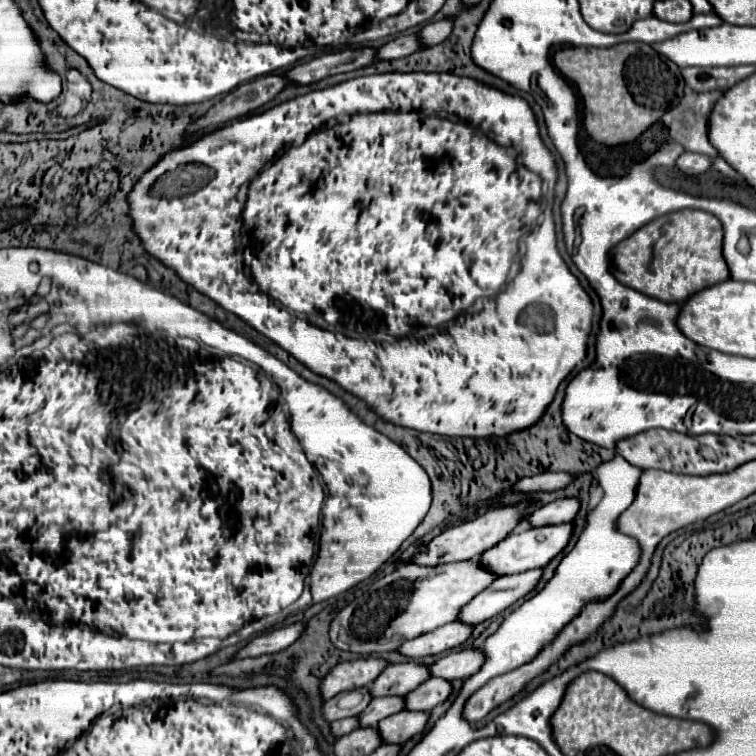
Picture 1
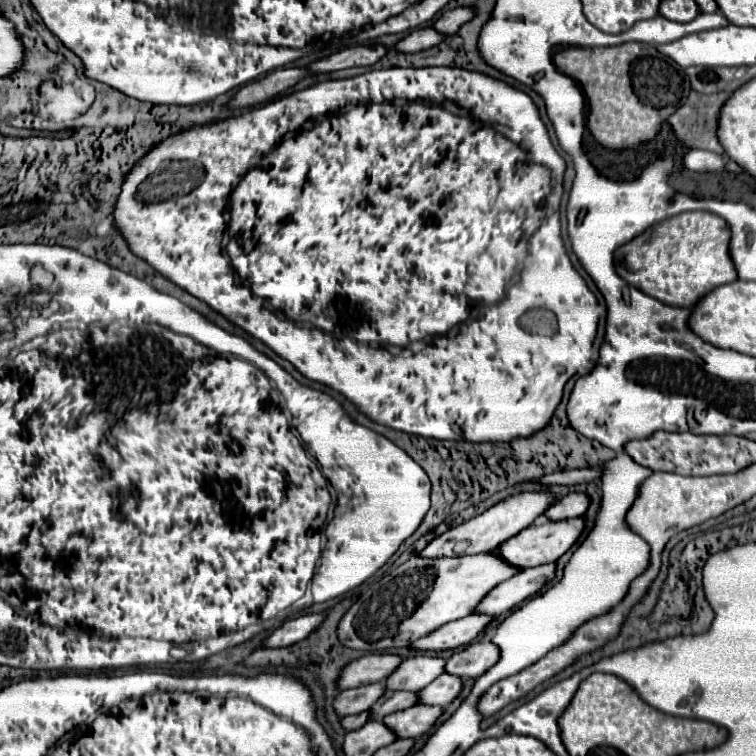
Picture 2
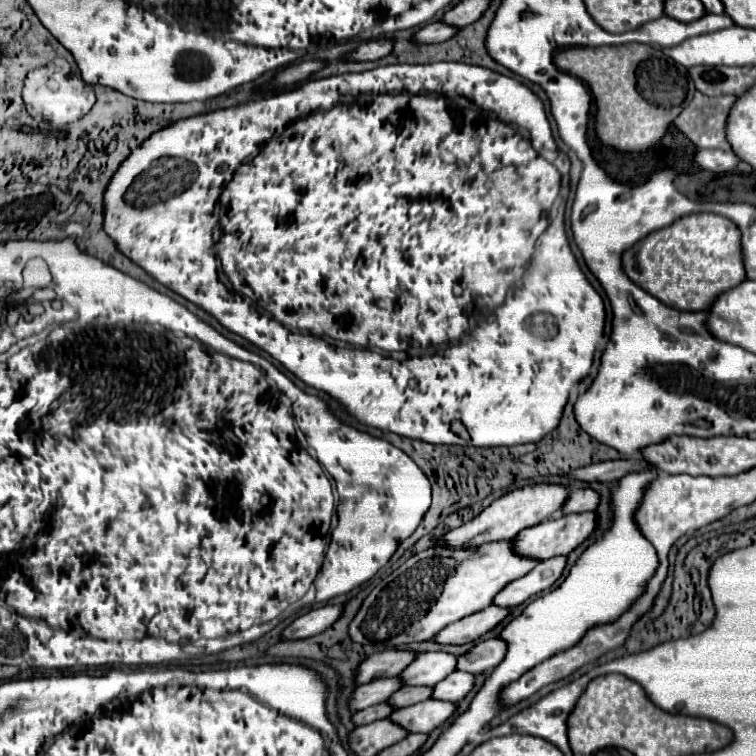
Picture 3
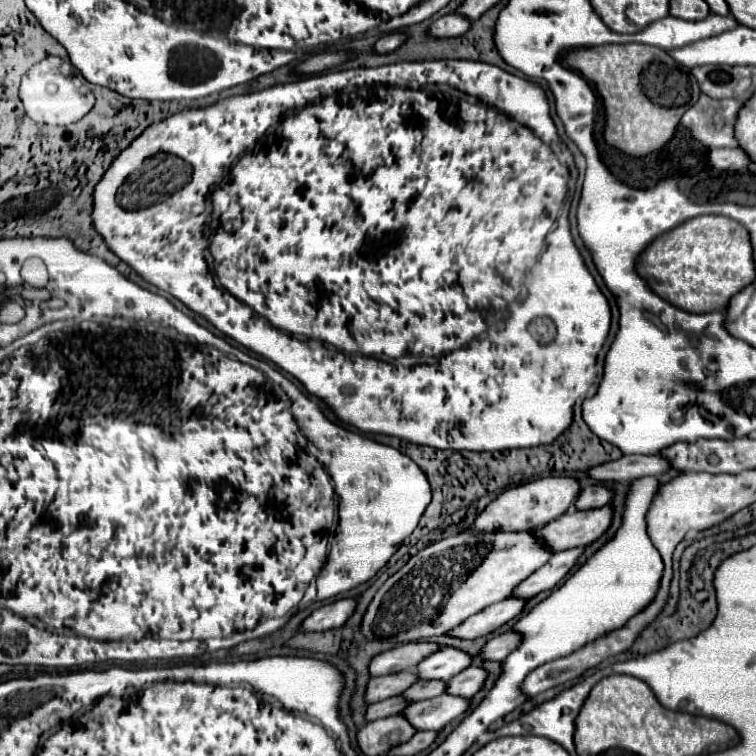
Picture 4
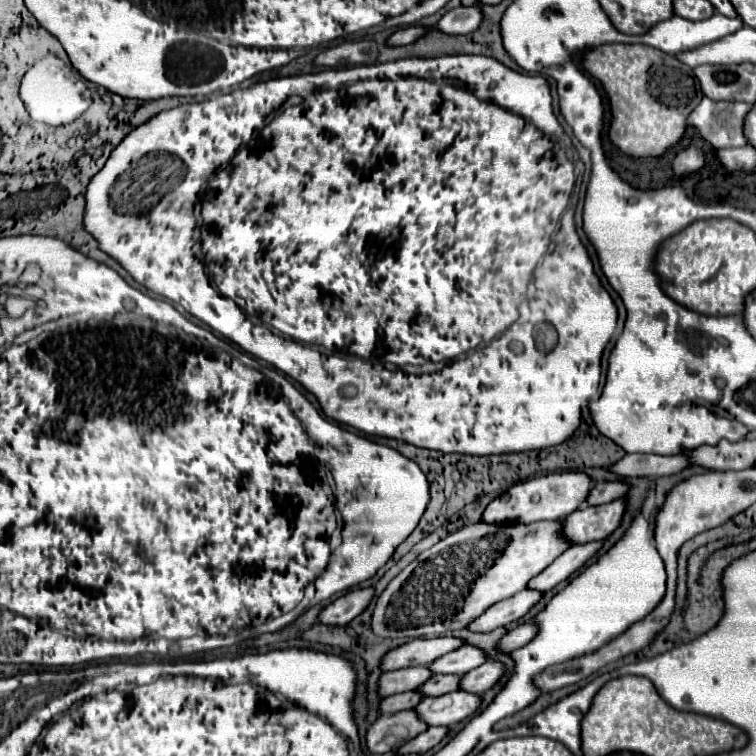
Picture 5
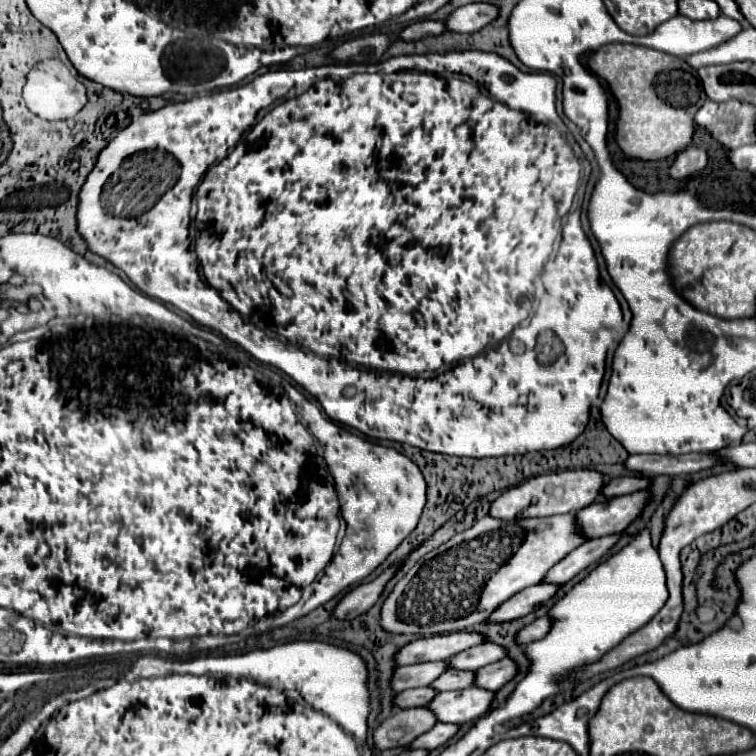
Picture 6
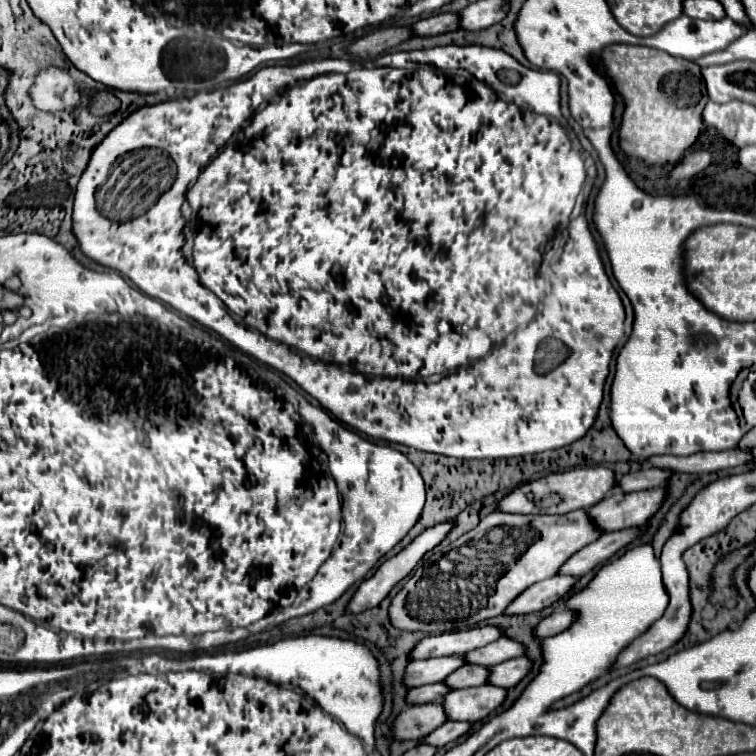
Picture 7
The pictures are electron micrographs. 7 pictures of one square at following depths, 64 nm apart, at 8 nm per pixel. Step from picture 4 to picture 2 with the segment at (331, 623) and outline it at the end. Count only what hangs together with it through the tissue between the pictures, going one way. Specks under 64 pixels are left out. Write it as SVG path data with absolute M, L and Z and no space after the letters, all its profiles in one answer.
M318 612L318 614L304 614L294 620L288 620L278 630L274 630L274 634L264 642L264 646L278 648L278 646L296 644L296 642L308 638L326 620L326 616L328 616L328 612Z

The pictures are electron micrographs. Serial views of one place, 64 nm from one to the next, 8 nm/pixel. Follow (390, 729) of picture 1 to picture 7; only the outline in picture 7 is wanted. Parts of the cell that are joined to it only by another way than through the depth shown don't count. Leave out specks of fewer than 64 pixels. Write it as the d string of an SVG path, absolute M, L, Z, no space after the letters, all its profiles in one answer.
M482 684L474 688L462 688L448 692L442 700L448 720L480 722L486 720L496 708L504 704L508 696L506 688L496 688L494 684Z

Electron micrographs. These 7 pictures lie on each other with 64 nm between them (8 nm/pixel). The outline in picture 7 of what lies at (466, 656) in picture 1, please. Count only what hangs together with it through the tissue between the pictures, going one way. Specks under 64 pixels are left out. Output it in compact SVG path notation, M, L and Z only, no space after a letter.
M560 606L560 608L556 608L548 618L544 618L544 620L536 626L534 634L536 634L538 638L548 638L548 636L552 636L552 634L558 634L558 632L562 632L564 628L568 628L568 624L572 624L572 622L576 620L576 618L572 618L572 616L576 616L572 610Z

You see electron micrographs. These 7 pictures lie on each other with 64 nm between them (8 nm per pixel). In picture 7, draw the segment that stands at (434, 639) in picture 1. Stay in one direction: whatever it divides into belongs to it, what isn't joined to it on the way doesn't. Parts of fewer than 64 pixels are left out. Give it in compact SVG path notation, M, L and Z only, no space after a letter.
M552 576L548 580L542 580L540 584L532 584L532 588L526 588L506 610L506 614L528 614L538 612L546 606L552 606L558 602L564 594L570 592L570 588L580 580L580 576Z

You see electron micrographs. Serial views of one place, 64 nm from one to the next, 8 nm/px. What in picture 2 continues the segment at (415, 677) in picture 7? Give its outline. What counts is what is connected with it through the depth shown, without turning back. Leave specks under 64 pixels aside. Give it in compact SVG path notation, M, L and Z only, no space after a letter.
M380 682L360 686L360 688L352 688L352 690L344 690L338 694L334 708L340 716L358 714L362 710L370 710L372 704L376 704L376 700L384 694L386 694L386 686Z

